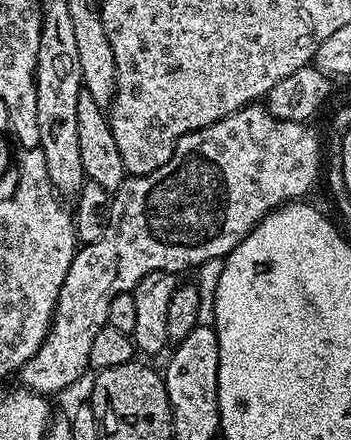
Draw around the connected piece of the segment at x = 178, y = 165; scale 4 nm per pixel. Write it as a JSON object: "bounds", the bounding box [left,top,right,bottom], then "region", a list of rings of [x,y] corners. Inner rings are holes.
{"bounds":[18,103,322,395],"region":[[[253,103],[239,109],[237,113],[231,113],[228,117],[223,117],[221,121],[215,121],[213,125],[202,127],[198,131],[186,134],[179,143],[176,144],[174,155],[166,163],[162,163],[162,167],[158,167],[158,171],[147,173],[141,177],[129,176],[125,180],[123,187],[117,189],[110,207],[110,219],[106,231],[102,235],[102,239],[93,245],[86,245],[77,248],[74,259],[70,263],[70,271],[66,271],[66,279],[62,283],[62,291],[58,295],[58,303],[56,304],[56,314],[52,317],[52,326],[48,328],[46,339],[42,343],[42,347],[38,347],[38,351],[29,359],[23,367],[18,371],[19,384],[23,388],[30,389],[34,393],[42,393],[45,395],[53,395],[52,393],[60,393],[63,389],[68,389],[83,373],[89,372],[88,364],[90,363],[90,346],[92,346],[94,335],[98,335],[98,331],[103,325],[108,324],[108,312],[110,311],[110,299],[114,299],[114,295],[122,295],[123,293],[131,293],[132,288],[143,277],[150,275],[150,271],[166,271],[167,273],[183,274],[183,269],[197,267],[208,259],[215,257],[225,258],[231,253],[234,247],[238,247],[238,243],[242,243],[242,239],[246,239],[249,231],[257,225],[264,216],[279,209],[280,206],[289,204],[297,199],[307,198],[307,193],[311,191],[312,184],[316,181],[316,176],[322,173],[322,141],[316,138],[316,133],[312,130],[311,124],[302,121],[283,121],[273,115],[263,104]]]}

